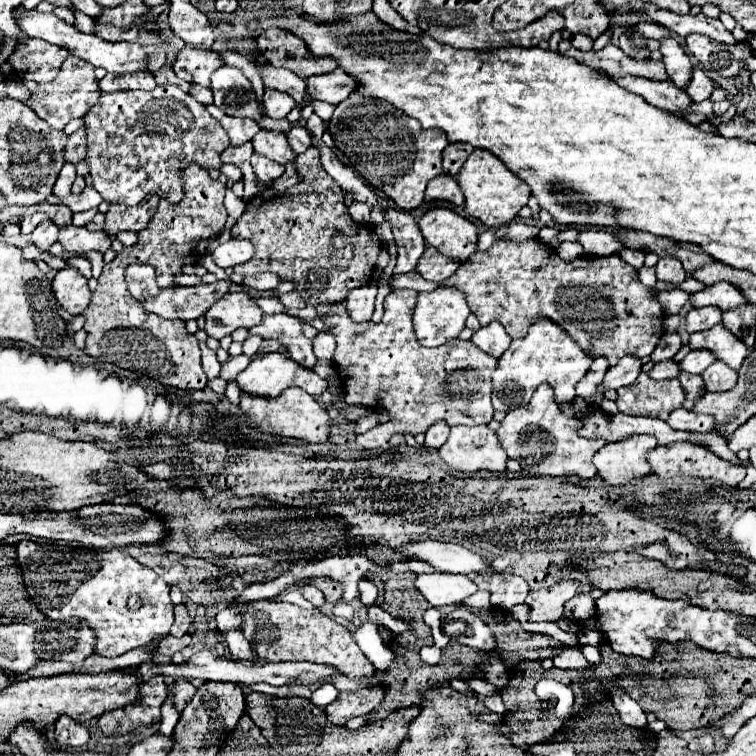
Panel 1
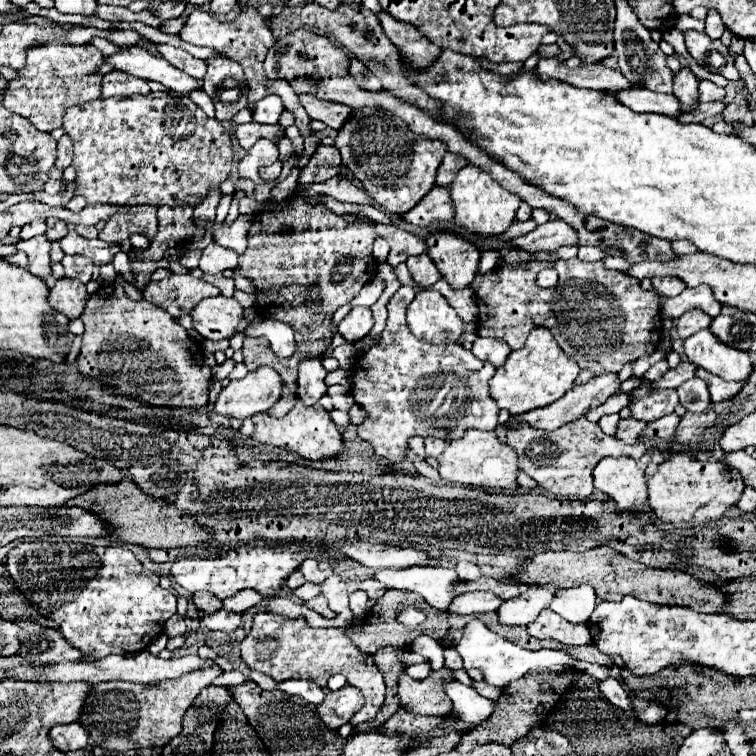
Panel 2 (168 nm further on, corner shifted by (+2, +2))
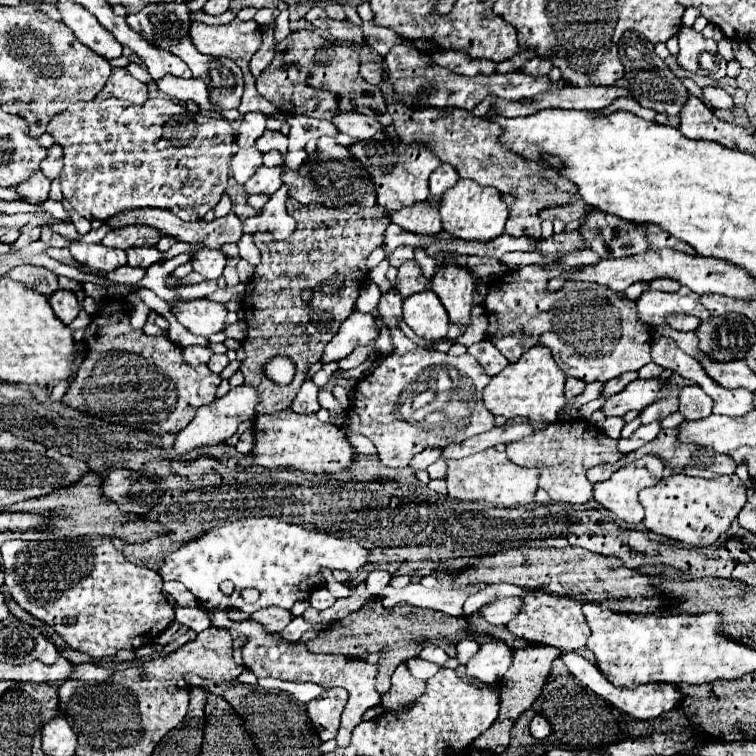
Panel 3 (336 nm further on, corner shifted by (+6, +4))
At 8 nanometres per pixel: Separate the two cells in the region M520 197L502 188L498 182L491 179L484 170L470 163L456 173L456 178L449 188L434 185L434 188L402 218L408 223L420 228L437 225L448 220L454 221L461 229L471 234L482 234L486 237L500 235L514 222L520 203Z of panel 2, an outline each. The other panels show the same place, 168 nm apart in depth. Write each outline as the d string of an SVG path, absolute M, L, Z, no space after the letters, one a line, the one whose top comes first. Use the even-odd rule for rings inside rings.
M470 163L456 173L456 178L449 186L450 197L454 208L453 221L461 229L471 234L482 234L486 237L500 235L514 222L520 203L520 197L502 188L498 182L491 179L484 170Z
M434 185L434 188L402 218L420 228L437 225L454 218L454 208L449 188Z

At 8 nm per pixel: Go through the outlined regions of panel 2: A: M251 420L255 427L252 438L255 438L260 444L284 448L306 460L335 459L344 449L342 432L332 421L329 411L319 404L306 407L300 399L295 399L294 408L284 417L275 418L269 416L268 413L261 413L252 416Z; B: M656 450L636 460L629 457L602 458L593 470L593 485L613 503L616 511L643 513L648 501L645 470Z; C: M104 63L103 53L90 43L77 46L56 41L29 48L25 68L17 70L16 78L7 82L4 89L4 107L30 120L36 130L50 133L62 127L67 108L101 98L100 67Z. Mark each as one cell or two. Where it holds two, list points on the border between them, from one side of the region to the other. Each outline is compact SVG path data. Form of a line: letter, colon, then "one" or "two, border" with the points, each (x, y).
A: one
B: one
C: one

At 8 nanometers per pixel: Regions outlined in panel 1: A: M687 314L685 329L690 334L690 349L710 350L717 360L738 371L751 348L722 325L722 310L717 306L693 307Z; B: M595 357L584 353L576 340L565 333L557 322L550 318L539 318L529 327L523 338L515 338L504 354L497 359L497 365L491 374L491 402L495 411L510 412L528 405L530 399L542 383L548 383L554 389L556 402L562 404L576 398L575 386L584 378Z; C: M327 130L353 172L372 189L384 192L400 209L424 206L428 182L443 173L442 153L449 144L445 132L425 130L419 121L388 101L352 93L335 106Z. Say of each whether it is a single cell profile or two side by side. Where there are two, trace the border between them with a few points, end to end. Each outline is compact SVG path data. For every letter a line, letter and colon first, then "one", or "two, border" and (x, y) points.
A: two, border (720, 323), (718, 322), (707, 329), (693, 332), (690, 335)
B: one
C: one

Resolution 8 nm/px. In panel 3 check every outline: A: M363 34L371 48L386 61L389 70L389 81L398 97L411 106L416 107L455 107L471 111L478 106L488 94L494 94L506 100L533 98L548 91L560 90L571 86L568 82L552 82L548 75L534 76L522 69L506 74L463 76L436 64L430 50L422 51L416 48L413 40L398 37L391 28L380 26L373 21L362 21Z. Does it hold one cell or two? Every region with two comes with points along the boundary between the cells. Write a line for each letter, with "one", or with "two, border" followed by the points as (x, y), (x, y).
A: two, border (400, 38), (391, 47), (382, 57)

